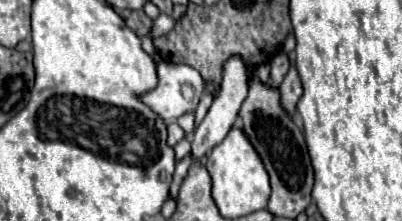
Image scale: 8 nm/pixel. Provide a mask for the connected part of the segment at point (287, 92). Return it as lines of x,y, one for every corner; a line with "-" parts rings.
290,67
290,71
286,73
284,81
280,83
280,93
282,93
282,107
294,115
296,111
296,103
302,95
302,85
300,85
300,77
298,77
298,71
296,67

